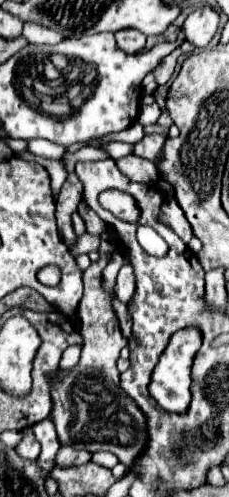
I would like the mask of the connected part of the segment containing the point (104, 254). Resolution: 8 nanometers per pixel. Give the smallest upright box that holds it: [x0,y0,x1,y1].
[52,235,146,467]

